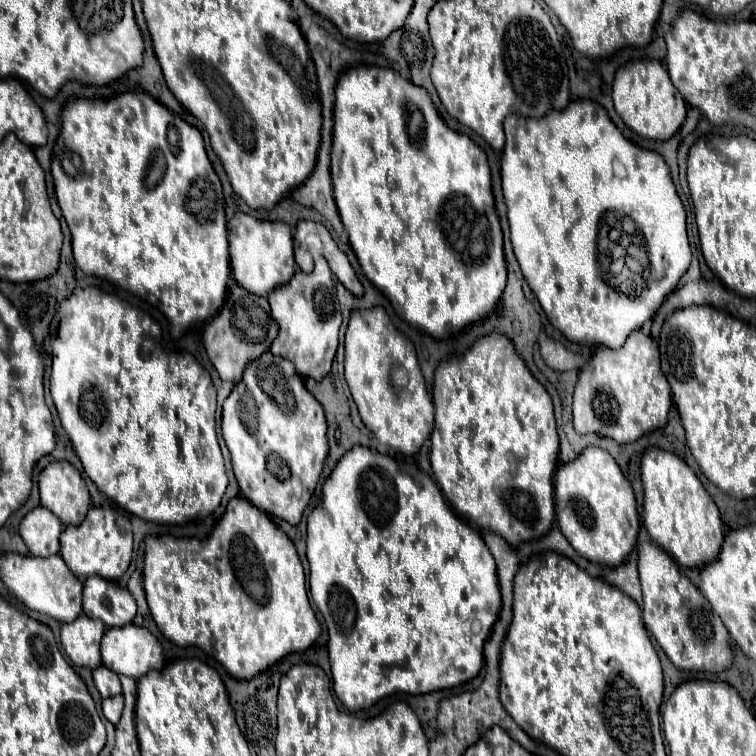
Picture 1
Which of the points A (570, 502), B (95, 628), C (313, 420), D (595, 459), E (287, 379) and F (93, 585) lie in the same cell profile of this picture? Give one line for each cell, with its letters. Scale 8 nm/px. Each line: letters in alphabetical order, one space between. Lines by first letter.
A D
B
C E
F

